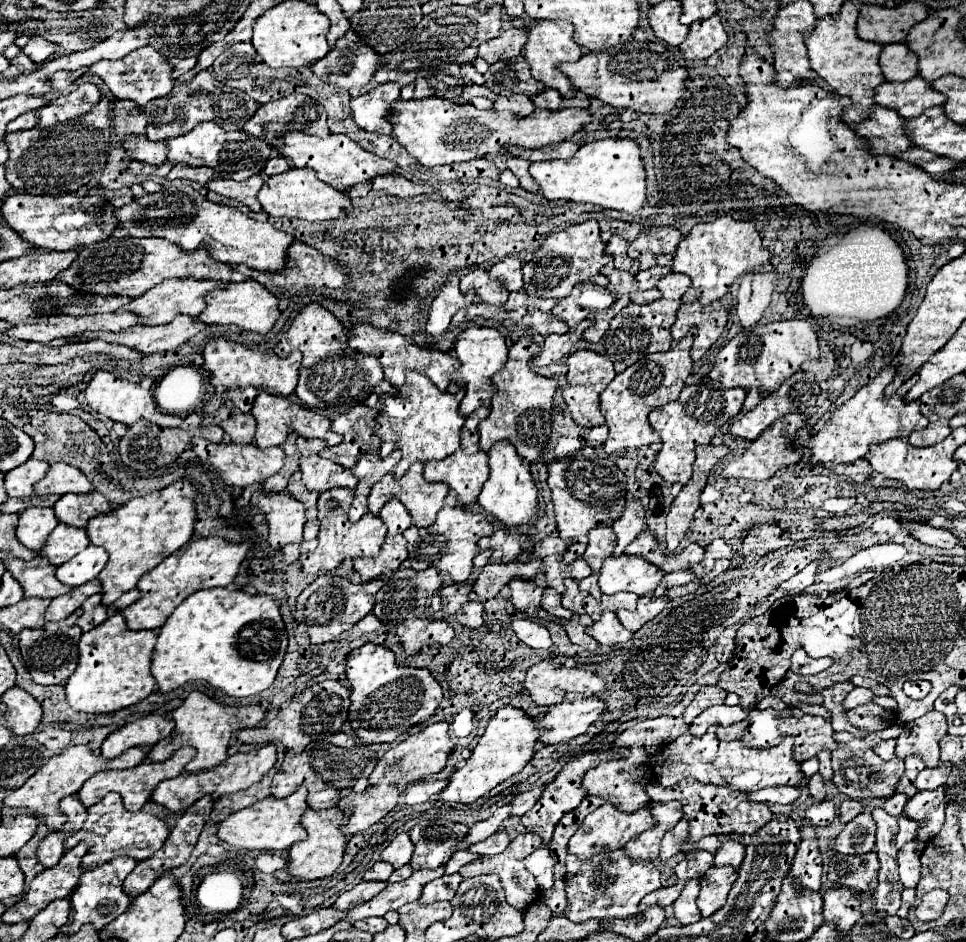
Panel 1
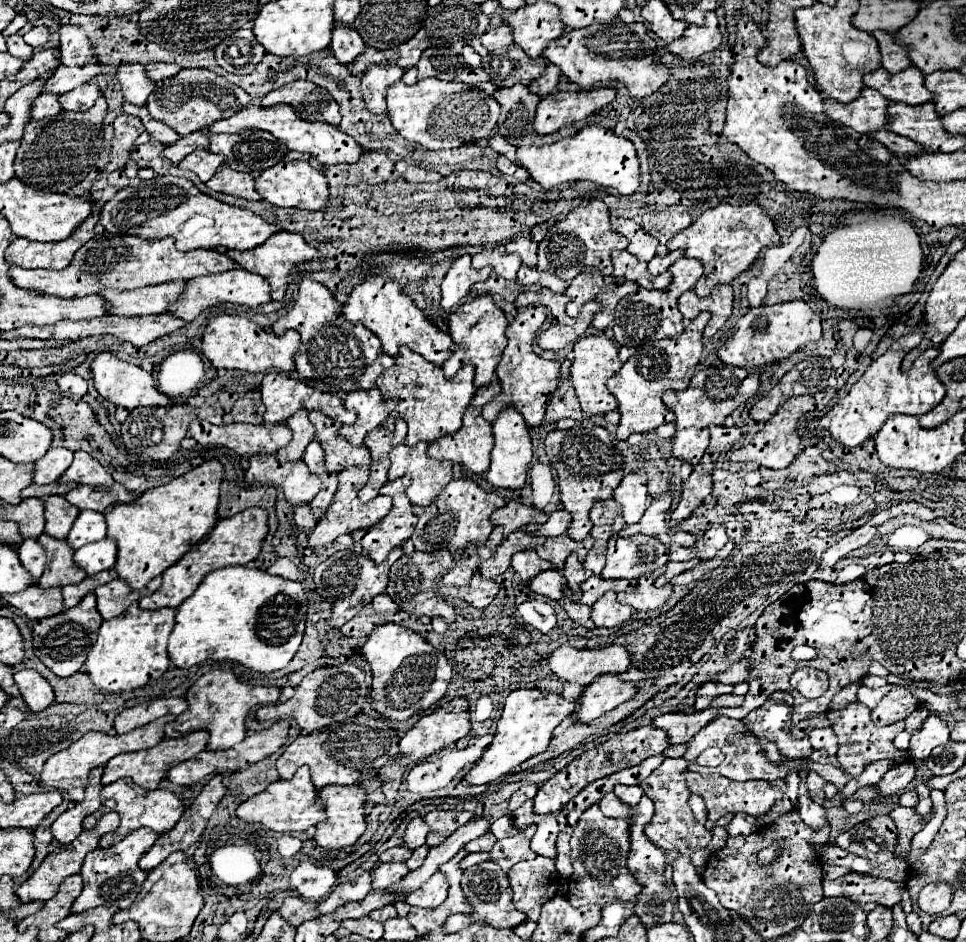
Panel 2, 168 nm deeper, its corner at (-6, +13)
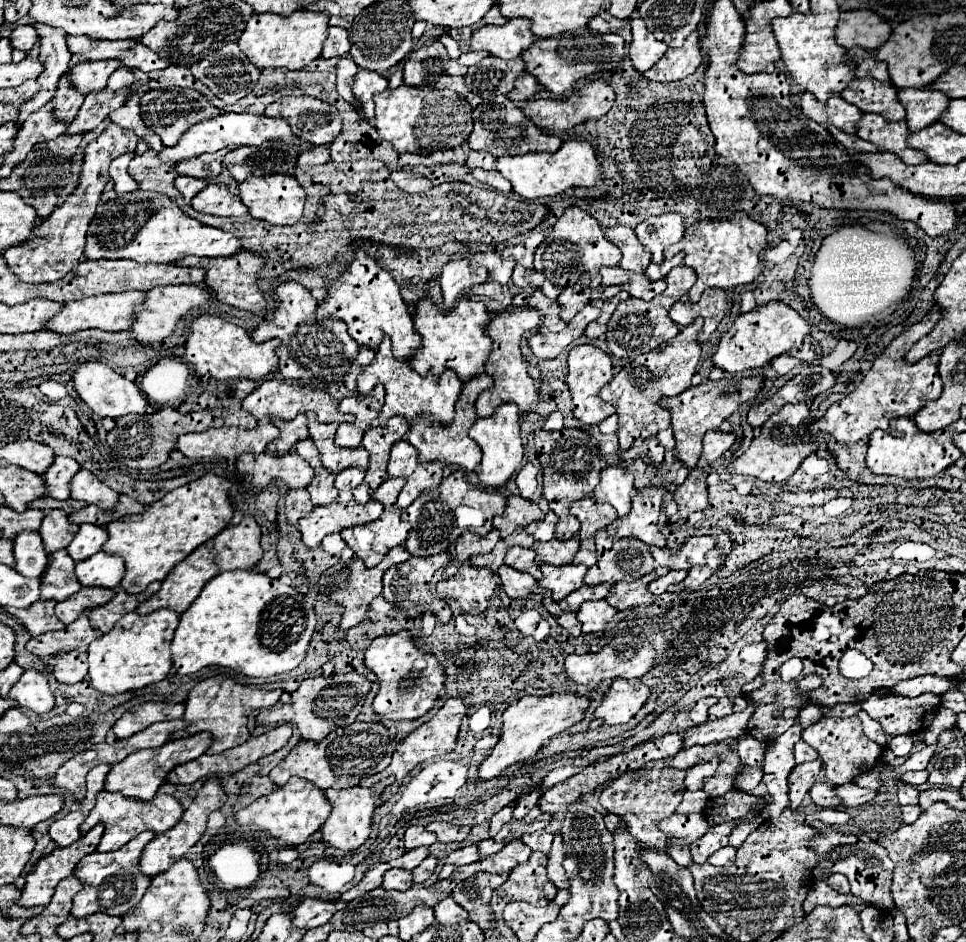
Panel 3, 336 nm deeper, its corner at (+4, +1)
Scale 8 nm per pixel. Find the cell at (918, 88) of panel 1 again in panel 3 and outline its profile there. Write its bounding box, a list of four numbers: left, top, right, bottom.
[841,79,907,121]

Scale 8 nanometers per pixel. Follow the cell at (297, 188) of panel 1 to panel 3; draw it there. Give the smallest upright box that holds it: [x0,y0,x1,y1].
[237,175,307,225]

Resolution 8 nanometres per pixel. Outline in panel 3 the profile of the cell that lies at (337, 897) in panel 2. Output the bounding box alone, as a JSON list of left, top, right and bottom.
[341,863,389,901]

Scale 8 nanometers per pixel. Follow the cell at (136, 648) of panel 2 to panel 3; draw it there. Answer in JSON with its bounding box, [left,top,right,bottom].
[89,609,179,695]

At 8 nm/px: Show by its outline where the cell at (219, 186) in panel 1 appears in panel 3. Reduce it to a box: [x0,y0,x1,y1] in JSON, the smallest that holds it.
[191,183,249,217]

